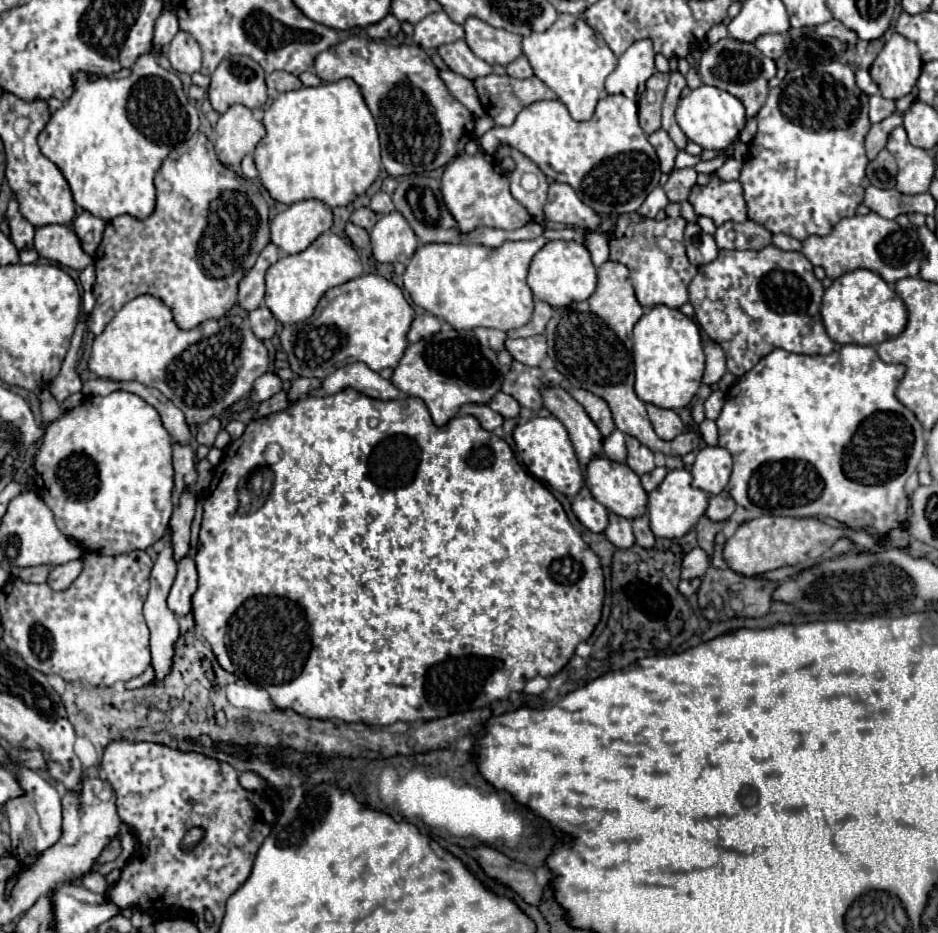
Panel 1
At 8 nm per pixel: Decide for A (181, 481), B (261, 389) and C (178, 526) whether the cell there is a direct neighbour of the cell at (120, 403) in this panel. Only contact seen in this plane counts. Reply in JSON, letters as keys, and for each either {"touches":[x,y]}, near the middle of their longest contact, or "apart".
{"A":{"touches":[173,467]},"B":"apart","C":{"touches":[172,511]}}

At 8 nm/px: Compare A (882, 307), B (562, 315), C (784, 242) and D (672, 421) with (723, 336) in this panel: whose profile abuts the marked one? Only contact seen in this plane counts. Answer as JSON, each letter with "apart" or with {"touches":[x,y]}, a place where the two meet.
{"A":{"touches":[823,323]},"B":"apart","C":{"touches":[784,250]},"D":"apart"}

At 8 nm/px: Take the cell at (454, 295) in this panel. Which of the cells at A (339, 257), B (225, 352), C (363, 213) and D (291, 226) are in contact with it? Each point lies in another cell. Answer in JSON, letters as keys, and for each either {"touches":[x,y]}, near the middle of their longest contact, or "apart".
{"A":"apart","B":"apart","C":"apart","D":"apart"}

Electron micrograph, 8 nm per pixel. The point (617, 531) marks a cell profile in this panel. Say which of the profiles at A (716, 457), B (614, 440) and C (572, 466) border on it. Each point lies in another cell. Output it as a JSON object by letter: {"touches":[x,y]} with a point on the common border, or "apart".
{"A":"apart","B":"apart","C":"apart"}

